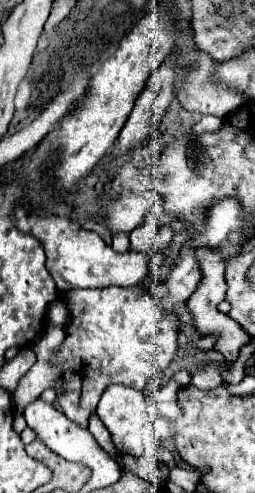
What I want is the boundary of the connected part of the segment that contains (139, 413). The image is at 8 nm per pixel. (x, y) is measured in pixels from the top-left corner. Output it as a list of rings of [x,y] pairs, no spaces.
[[[113,384],[105,388],[97,414],[113,436],[113,442],[119,452],[141,456],[143,438],[141,426],[149,420],[145,410],[145,396],[139,390],[133,390],[125,384]]]

